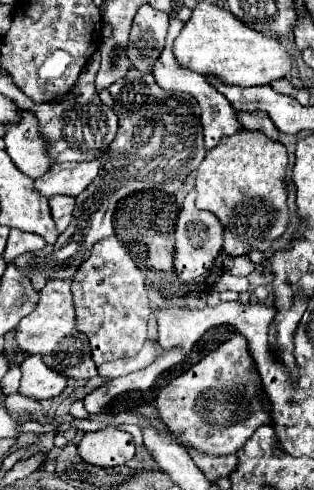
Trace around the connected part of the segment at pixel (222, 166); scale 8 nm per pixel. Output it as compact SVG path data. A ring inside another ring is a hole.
M237 131L207 151L197 169L197 209L211 211L223 225L227 255L239 257L253 251L269 253L275 239L283 237L289 227L287 209L287 149L285 145L267 139L259 131Z

